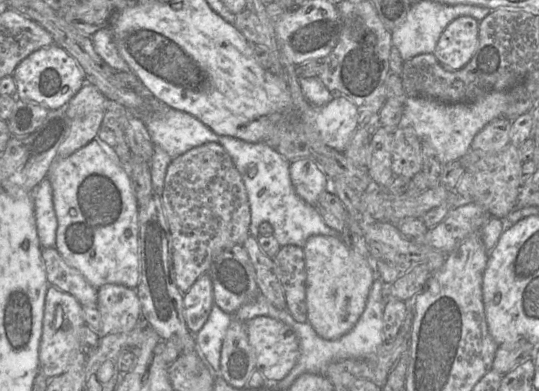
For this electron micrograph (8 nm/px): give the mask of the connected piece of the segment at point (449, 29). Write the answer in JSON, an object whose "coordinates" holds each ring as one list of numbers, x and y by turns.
{"coordinates":[[460,16,444,29,434,50,437,60,446,68,457,70,473,57,479,38,479,21]]}

